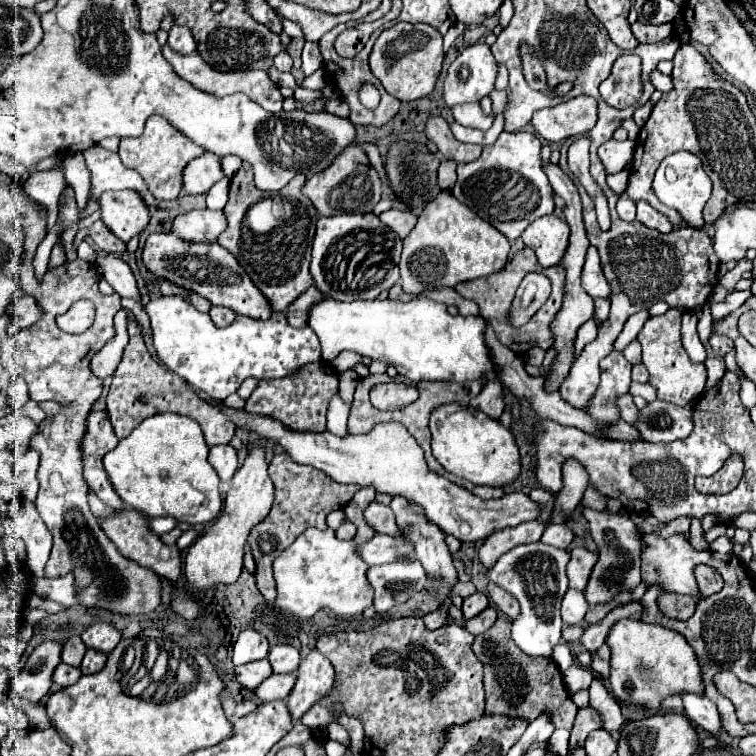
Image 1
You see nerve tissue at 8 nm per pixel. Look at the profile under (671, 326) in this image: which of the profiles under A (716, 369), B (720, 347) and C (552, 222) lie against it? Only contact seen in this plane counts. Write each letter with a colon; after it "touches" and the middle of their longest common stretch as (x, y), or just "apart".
A: touches (706, 376)
B: apart
C: apart

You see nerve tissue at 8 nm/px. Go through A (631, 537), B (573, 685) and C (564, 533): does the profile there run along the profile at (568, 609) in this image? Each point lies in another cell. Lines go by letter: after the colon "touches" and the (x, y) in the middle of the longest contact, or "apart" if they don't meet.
A: touches (586, 599)
B: apart
C: apart

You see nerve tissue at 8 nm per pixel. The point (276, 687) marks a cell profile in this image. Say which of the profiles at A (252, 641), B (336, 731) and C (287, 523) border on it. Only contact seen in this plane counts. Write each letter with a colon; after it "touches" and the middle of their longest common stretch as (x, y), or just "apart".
A: apart
B: apart
C: apart

